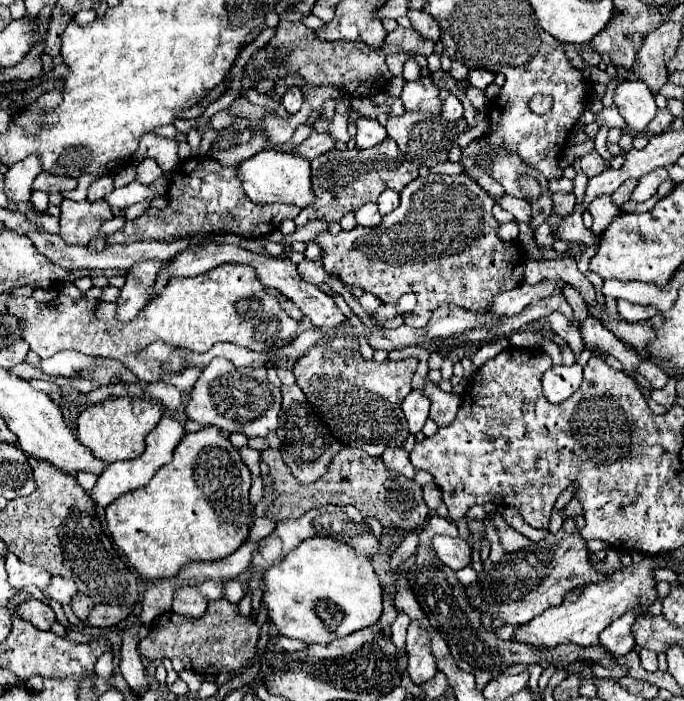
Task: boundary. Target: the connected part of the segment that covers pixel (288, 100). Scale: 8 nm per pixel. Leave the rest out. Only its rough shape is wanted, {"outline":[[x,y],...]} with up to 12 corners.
{"outline":[[288,88],[282,106],[296,114],[302,104],[302,90]]}

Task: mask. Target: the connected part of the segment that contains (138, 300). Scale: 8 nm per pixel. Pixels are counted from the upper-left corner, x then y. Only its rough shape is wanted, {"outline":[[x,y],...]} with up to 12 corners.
{"outline":[[162,260],[136,262],[116,300],[116,320],[136,318]]}

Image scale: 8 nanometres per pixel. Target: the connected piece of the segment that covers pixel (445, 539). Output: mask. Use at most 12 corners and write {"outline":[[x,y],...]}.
{"outline":[[436,536],[438,558],[452,570],[466,568],[472,550],[466,540]]}

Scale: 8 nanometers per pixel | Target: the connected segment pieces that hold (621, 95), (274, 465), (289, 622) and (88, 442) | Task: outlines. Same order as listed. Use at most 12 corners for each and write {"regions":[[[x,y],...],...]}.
{"regions":[[[640,80],[620,82],[614,104],[628,128],[644,132],[658,110]],[[344,446],[324,478],[300,484],[264,450],[276,498],[266,518],[352,504],[386,528],[428,520],[422,486]],[[308,538],[264,574],[268,620],[328,644],[382,614],[368,558]],[[108,398],[78,416],[78,440],[104,464],[144,452],[164,406]]]}

